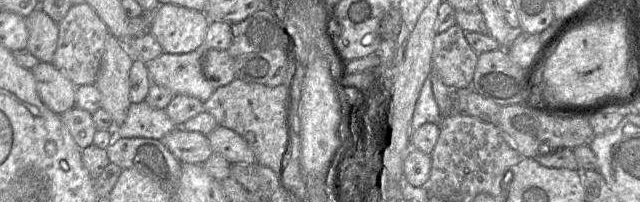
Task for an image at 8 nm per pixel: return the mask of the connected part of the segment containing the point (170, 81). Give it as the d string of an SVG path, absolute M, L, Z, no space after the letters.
M204 44L185 54L162 53L146 63L151 83L167 88L174 95L188 95L205 102L217 89L203 73L203 55L208 49L211 48L207 48Z

